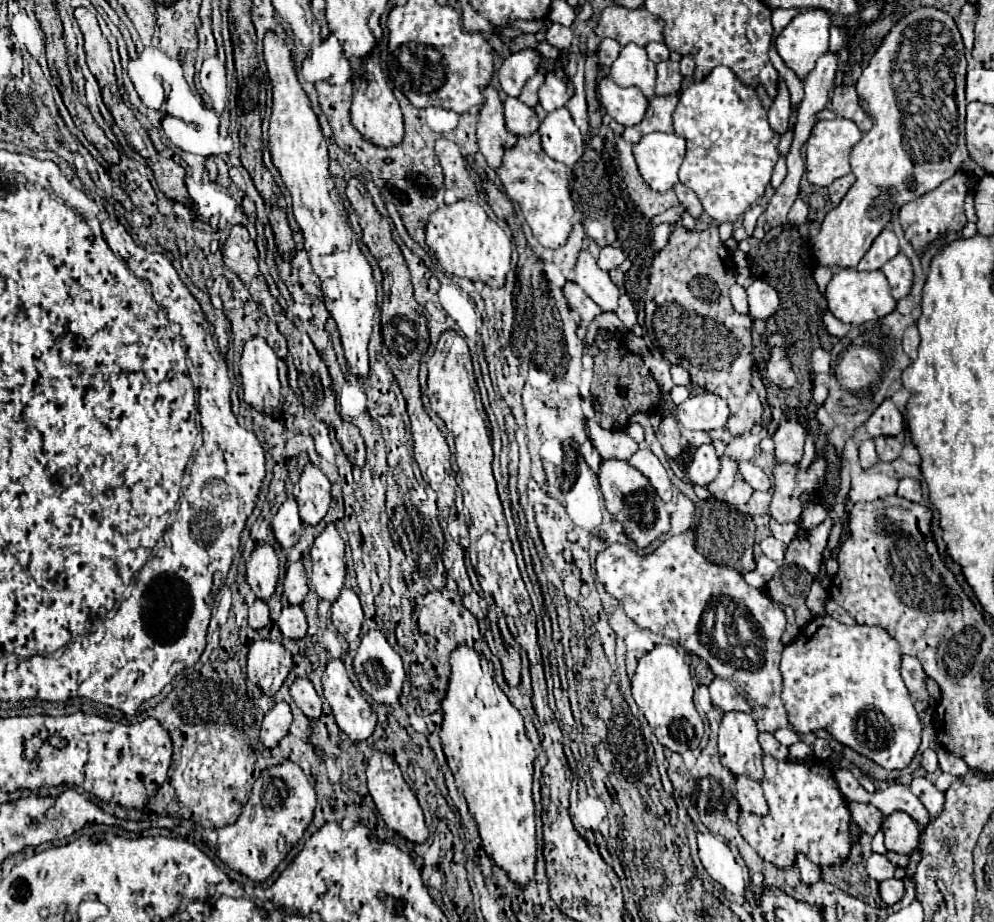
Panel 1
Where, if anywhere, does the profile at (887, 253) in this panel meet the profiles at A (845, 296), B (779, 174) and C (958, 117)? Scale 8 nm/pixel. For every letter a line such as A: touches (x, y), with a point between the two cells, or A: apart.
A: touches (867, 270)
B: apart
C: touches (870, 245)

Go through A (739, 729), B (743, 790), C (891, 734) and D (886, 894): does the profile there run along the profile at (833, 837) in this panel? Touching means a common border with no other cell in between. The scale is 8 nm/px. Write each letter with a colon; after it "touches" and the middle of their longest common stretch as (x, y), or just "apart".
A: touches (763, 768)
B: touches (765, 803)
C: apart
D: apart

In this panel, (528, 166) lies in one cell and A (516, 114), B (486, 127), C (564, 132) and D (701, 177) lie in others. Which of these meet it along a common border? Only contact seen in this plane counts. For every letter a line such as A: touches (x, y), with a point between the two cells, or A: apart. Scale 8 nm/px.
A: touches (528, 135)
B: touches (504, 153)
C: touches (550, 156)
D: apart

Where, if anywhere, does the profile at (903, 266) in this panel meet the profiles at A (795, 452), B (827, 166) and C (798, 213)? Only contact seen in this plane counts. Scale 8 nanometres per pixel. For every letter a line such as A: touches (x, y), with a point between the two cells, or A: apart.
A: apart
B: apart
C: apart

